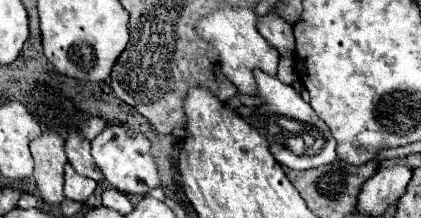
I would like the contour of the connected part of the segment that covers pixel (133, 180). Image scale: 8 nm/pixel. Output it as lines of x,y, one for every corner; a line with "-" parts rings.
105,126
101,134
97,134
91,142
91,156
101,168
105,180
125,194
147,194
153,188
161,186
157,162
151,154
151,140
143,134
135,132
129,126

